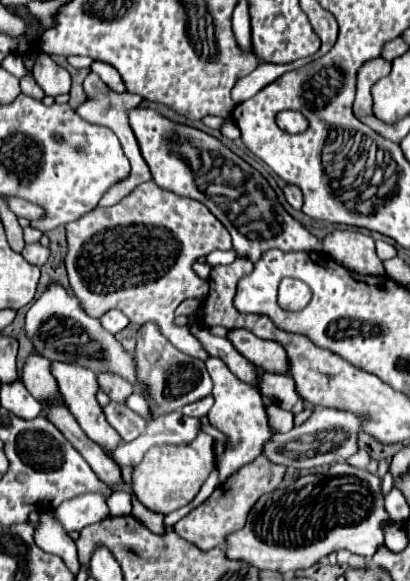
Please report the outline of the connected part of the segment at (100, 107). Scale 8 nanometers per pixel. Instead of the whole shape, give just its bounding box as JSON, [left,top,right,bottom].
[77,72,151,206]

